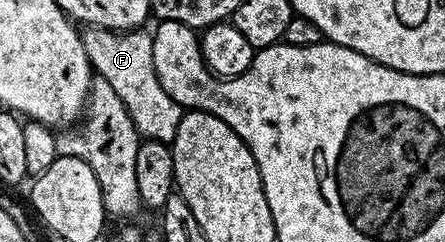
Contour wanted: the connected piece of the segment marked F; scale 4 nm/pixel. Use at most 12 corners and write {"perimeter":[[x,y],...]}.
{"perimeter":[[88,27],[94,73],[139,135],[169,144],[185,110],[161,88],[154,35]]}

